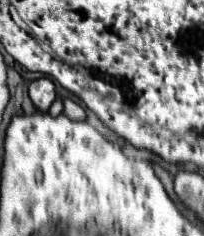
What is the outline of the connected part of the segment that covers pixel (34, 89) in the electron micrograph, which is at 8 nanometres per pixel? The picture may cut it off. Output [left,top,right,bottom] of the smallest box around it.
[29,77,55,113]

